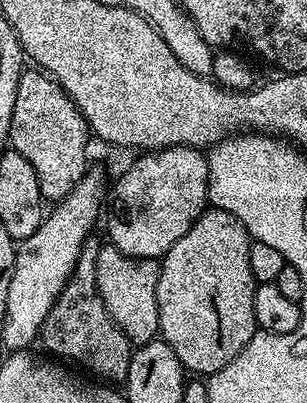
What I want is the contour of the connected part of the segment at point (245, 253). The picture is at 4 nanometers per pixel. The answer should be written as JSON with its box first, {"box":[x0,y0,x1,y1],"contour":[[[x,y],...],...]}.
{"box":[159,209,258,377],"contour":[[[205,209],[159,260],[159,338],[174,349],[181,365],[197,376],[211,377],[230,365],[257,334],[254,293],[258,284],[250,273],[252,242],[238,217]]]}

